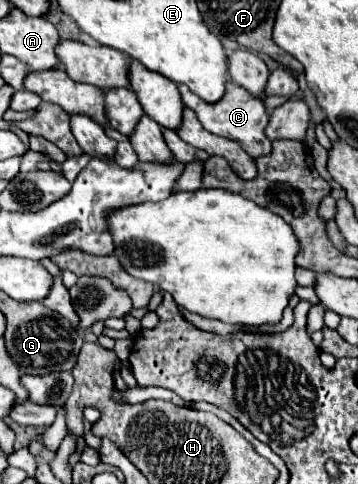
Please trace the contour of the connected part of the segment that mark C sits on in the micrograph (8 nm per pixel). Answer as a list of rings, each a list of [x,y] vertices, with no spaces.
[[[227,80],[225,84],[225,94],[221,96],[221,100],[217,100],[215,104],[211,102],[205,102],[203,98],[195,96],[185,84],[177,84],[179,92],[181,92],[181,98],[183,98],[183,104],[187,108],[191,108],[197,118],[201,120],[203,128],[217,134],[217,136],[223,136],[223,138],[231,138],[235,142],[239,142],[239,146],[251,156],[251,158],[259,158],[259,156],[267,156],[271,152],[271,142],[269,138],[265,136],[265,126],[269,122],[269,116],[267,116],[267,110],[263,106],[263,100],[251,96],[251,92],[247,92],[245,88],[239,88],[237,84],[233,84],[231,80]]]

